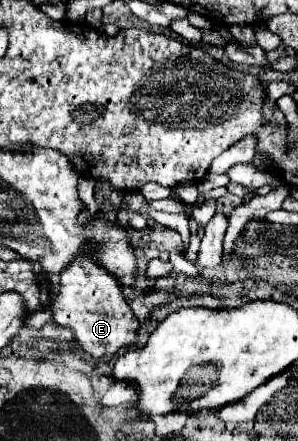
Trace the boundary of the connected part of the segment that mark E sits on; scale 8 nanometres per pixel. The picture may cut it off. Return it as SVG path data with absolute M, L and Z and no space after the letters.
M88 252L76 256L68 262L64 272L60 272L60 288L58 298L52 304L52 314L60 326L74 330L74 338L82 350L94 358L112 356L138 342L134 334L138 330L138 320L128 308L120 284L116 284L116 278L112 278L112 274L106 272L106 268L102 268Z

